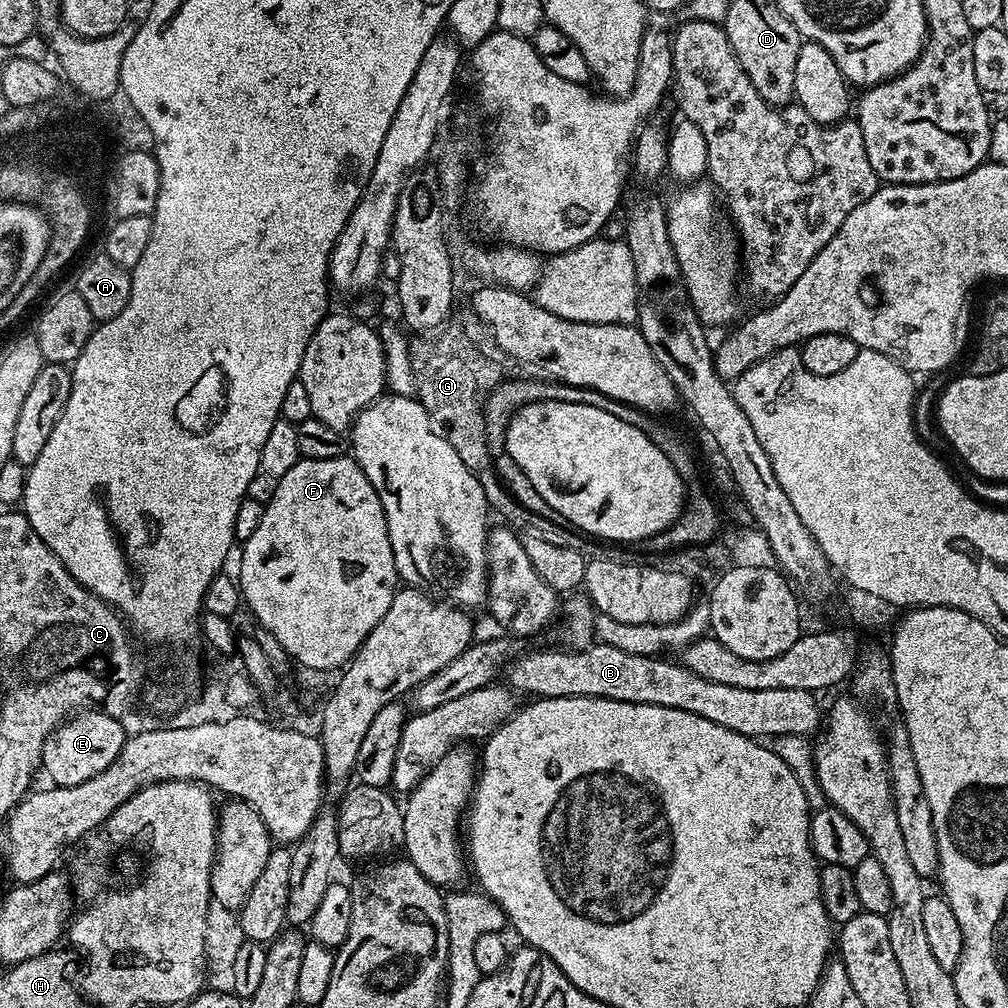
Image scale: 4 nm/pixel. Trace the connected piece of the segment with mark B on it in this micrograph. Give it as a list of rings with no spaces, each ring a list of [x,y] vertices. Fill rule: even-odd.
[[[599,642],[575,650],[560,648],[540,648],[525,656],[517,655],[507,665],[507,683],[517,693],[529,692],[532,698],[585,696],[686,710],[710,722],[718,722],[718,726],[726,726],[738,734],[753,738],[782,735],[808,738],[812,736],[811,732],[819,733],[822,728],[822,708],[820,712],[817,697],[806,690],[742,690],[739,686],[722,686],[722,682],[698,678],[698,674],[686,670],[679,662],[671,664],[659,655],[626,654],[615,646]]]

